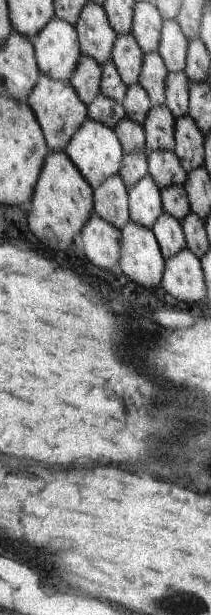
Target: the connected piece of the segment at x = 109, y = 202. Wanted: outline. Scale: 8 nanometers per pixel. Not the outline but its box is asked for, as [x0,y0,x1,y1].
[95,173,130,230]

